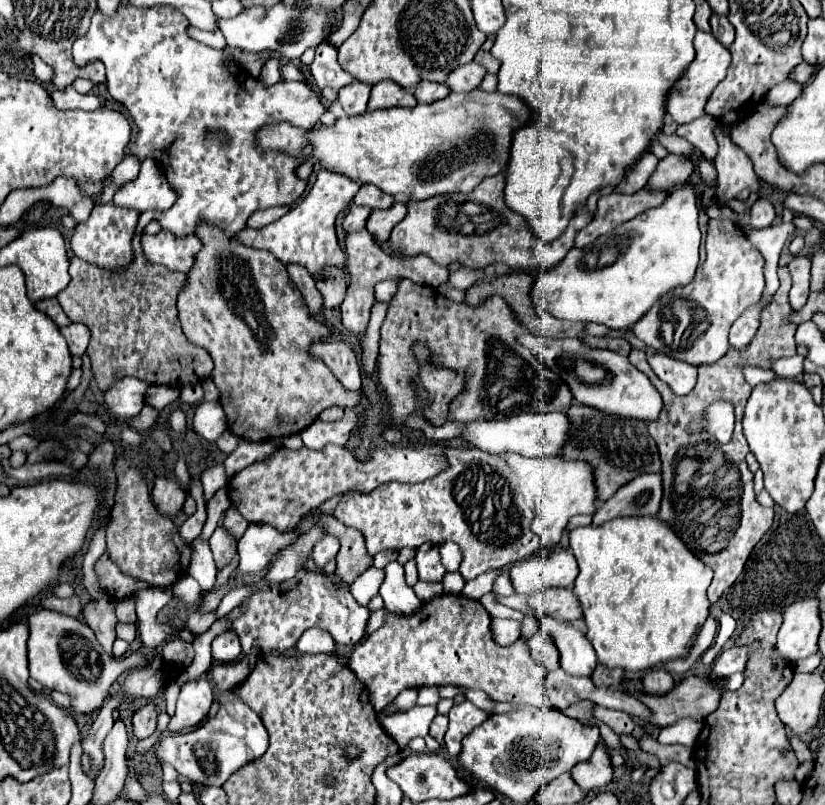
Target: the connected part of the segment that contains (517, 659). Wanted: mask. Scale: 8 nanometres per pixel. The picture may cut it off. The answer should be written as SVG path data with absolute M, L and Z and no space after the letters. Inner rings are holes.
M442 593L426 603L420 605L416 613L402 615L386 611L384 625L362 639L348 655L348 669L356 673L360 683L364 683L368 697L372 699L372 707L376 711L382 711L400 691L404 689L420 689L428 685L456 685L456 687L468 687L468 689L482 689L488 693L494 701L508 701L508 703L528 703L540 709L550 709L552 703L548 701L544 693L544 675L546 671L534 663L530 657L526 641L518 639L510 647L502 647L494 641L492 629L490 629L490 613L484 609L480 601L468 599L464 595L454 593Z

